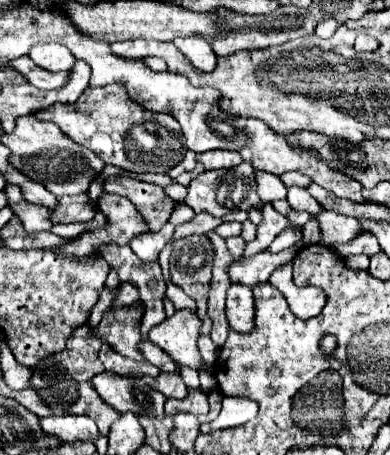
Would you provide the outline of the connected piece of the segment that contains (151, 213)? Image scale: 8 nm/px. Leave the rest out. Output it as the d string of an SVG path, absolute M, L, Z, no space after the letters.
M106 178L104 192L116 192L120 196L126 196L144 216L148 232L157 232L158 228L162 228L174 210L174 200L164 194L162 186L140 182L136 178Z

